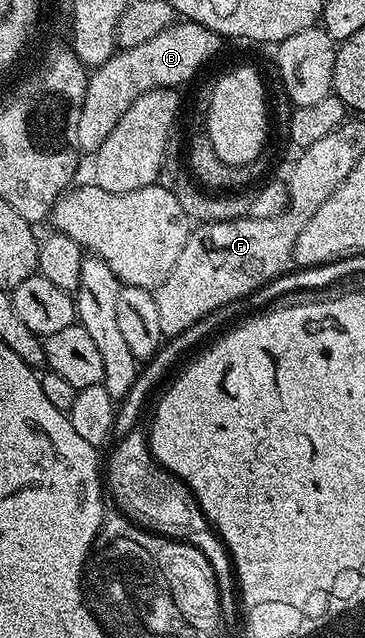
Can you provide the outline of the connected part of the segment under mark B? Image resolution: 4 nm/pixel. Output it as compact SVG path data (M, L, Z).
M177 21L162 33L158 33L158 37L150 37L150 41L145 41L143 45L117 50L115 55L89 74L86 101L82 101L82 114L78 116L76 146L84 153L96 152L102 145L102 141L110 137L110 129L118 125L122 113L130 109L134 100L159 87L183 88L183 83L190 82L199 73L203 63L208 63L215 57L220 43L222 43L221 36L214 34L210 29L191 21Z

